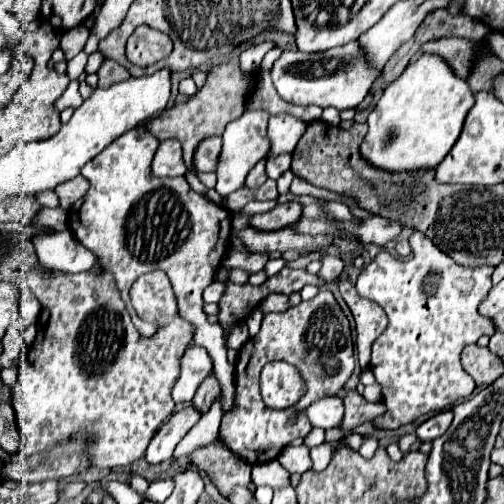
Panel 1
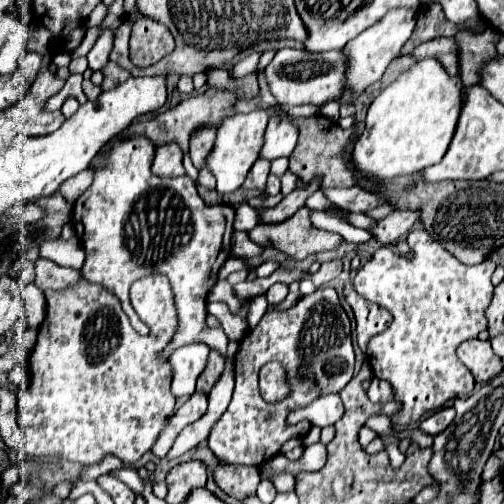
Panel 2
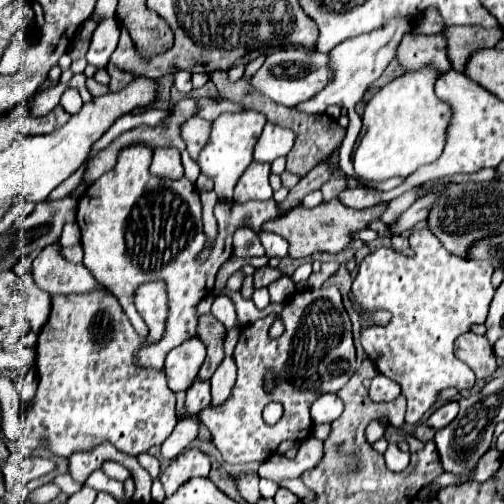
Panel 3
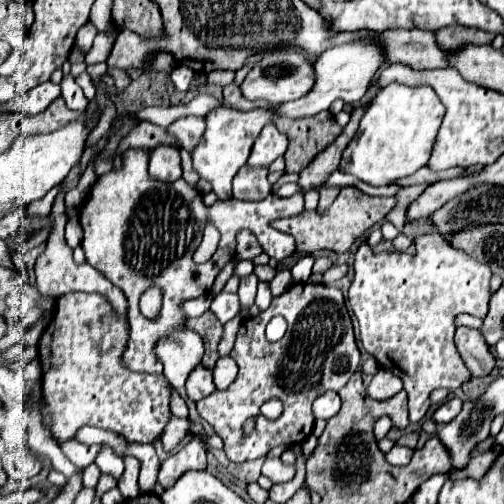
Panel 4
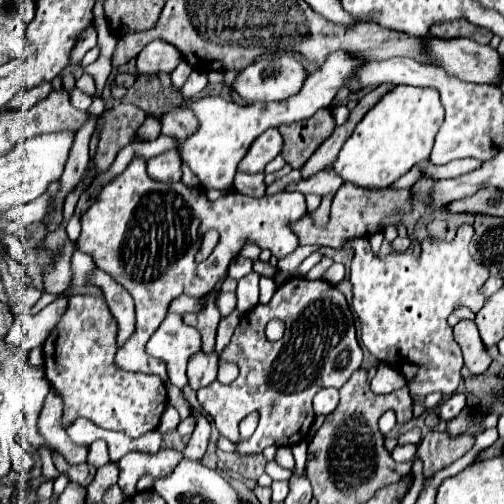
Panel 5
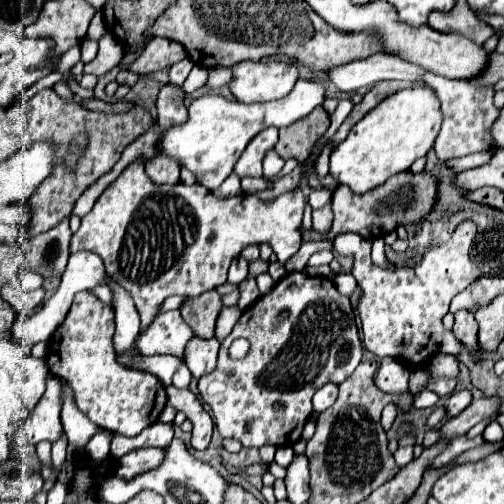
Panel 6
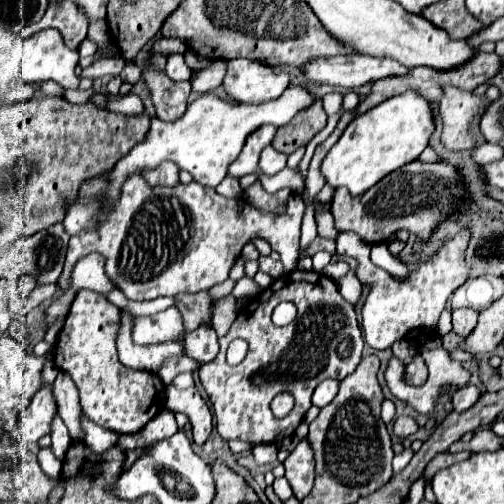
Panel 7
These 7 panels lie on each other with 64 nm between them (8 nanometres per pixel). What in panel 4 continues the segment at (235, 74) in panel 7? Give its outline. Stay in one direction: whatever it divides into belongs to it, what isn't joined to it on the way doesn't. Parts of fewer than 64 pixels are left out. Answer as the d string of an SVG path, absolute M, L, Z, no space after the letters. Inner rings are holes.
M276 52L276 54L266 54L246 76L242 82L240 90L244 98L248 100L268 100L272 104L284 104L298 100L300 96L308 94L314 84L314 60L306 58L304 54L298 52Z

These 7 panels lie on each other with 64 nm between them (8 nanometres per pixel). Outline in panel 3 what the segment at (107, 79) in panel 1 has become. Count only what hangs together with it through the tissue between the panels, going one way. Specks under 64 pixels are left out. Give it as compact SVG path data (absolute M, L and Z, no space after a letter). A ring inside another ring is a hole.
M108 64L106 66L106 71L110 74L110 84L108 84L108 88L110 90L120 90L120 88L124 88L124 84L128 84L134 76L132 74L128 74L128 72L124 72L124 70L120 70L120 68L116 68L112 64Z

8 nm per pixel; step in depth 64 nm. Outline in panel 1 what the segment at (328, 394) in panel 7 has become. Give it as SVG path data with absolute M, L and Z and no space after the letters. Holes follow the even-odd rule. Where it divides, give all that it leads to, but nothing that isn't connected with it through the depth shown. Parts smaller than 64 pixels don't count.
M324 398L324 400L318 400L314 402L308 410L306 410L306 416L308 420L316 426L316 428L322 428L322 430L328 430L328 428L336 428L340 426L342 422L342 416L344 416L344 404L340 398Z

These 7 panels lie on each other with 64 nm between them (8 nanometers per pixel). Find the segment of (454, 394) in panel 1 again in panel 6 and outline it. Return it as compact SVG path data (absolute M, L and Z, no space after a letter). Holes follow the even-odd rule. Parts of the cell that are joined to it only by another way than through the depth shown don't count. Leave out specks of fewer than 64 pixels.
M462 222L446 244L430 248L420 262L394 264L394 268L376 266L370 260L370 240L364 240L362 236L344 234L338 236L334 242L340 254L354 256L352 276L356 278L362 290L362 296L358 300L358 314L362 320L364 348L376 354L378 358L392 356L394 360L400 360L400 364L404 364L406 368L424 368L428 374L426 388L436 392L438 396L454 392L458 380L434 378L430 374L428 364L438 354L450 354L458 358L462 350L452 330L446 330L442 326L442 318L448 314L452 298L480 278L480 268L468 256L474 236L476 236L476 224Z

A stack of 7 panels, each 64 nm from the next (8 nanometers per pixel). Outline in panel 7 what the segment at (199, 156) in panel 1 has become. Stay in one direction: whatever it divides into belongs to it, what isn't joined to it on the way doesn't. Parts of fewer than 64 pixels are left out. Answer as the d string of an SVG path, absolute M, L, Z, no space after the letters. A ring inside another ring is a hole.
M152 64L144 66L144 80L152 92L152 102L156 108L156 116L164 122L174 122L186 112L186 100L190 94L190 84L176 84L168 80L166 74L152 68Z

